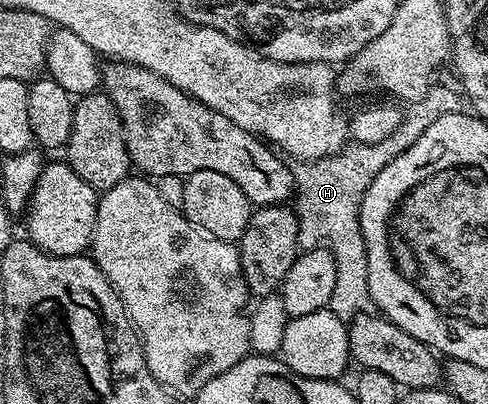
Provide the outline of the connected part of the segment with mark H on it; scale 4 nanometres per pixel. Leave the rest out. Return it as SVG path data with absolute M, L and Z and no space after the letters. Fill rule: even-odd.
M431 85L430 91L405 111L400 125L384 140L347 144L337 154L318 158L315 162L298 162L293 167L296 198L302 201L300 234L305 241L306 238L310 241L307 243L329 250L336 260L336 284L332 288L328 308L343 320L355 318L358 314L372 314L376 310L368 292L368 260L364 236L360 232L360 204L364 200L364 192L368 192L372 180L376 180L380 171L392 164L400 152L420 140L428 124L440 116L463 113L463 95L457 89L449 90L438 85Z

